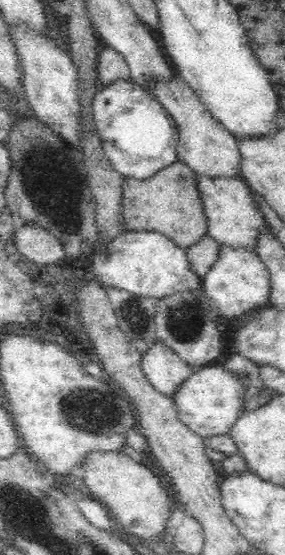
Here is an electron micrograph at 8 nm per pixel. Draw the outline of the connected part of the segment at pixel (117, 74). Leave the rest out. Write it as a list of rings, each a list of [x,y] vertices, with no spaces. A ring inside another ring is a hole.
[[[113,45],[103,47],[97,53],[97,85],[109,85],[115,81],[129,81],[131,69],[127,61],[113,49]]]

